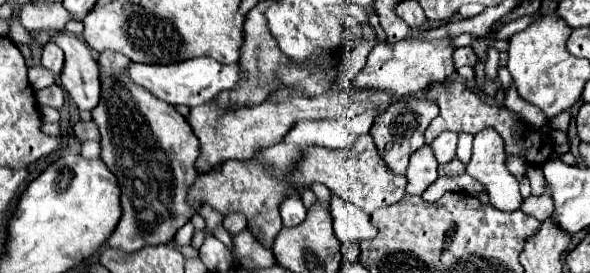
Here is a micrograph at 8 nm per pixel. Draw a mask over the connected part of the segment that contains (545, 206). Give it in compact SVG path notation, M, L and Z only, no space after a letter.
M546 187L546 193L540 195L540 197L528 197L522 207L520 207L524 213L536 217L538 221L546 221L548 215L552 215L552 197L548 193L548 187Z

